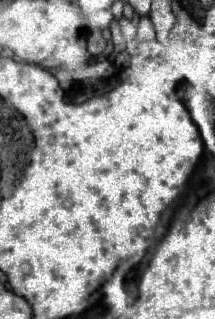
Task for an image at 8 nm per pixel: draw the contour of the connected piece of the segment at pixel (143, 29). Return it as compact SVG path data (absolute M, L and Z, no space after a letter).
M140 16L140 20L138 20L138 38L140 40L154 40L154 24L148 16Z

